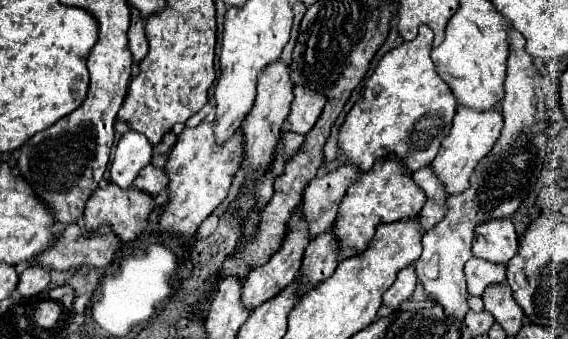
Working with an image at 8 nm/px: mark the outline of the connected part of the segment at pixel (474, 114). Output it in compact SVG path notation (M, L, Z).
M458 106L456 108L456 116L454 116L454 122L452 122L452 130L444 138L440 152L434 158L434 162L432 162L434 172L444 182L448 194L458 194L458 192L462 192L462 190L468 188L470 176L472 176L476 164L492 150L494 142L498 140L500 132L504 128L502 126L504 124L502 120L504 120L502 118L502 112L496 106L490 108L490 110L486 110L486 112L472 110L472 108L466 108L466 106Z

